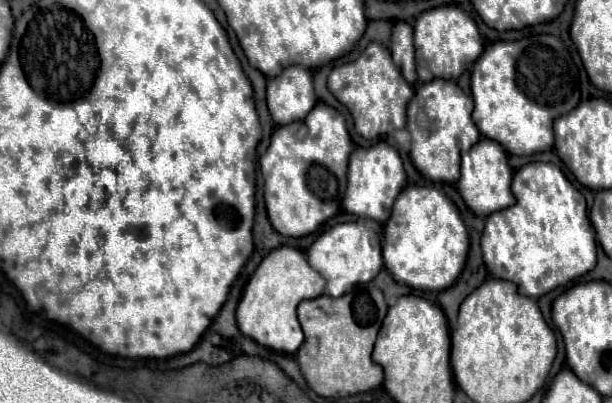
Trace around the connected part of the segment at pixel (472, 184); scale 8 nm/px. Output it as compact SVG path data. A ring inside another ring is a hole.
M484 137L470 151L462 155L458 191L464 199L464 203L478 217L486 217L494 211L500 211L500 209L506 209L508 205L514 205L510 181L512 181L512 167L508 165L508 153L504 151L504 147L498 141Z

